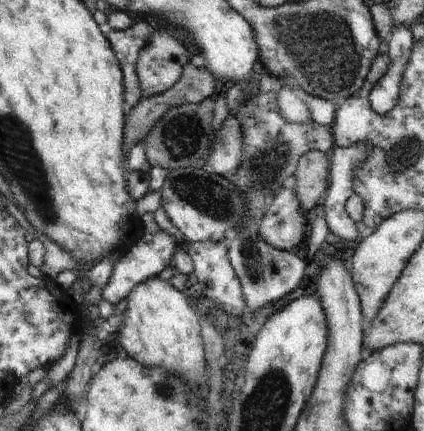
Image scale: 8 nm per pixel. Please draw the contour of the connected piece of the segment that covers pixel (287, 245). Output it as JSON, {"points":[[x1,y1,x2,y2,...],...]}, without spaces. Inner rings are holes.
{"points":[[283,187,275,194,271,202,265,208,258,231,264,242,270,244,272,248,294,251,294,246,300,244,302,238,304,238,304,228,308,226,308,224,306,224,308,220,309,216,300,208,298,196,296,196,296,192,294,192,293,188]]}

